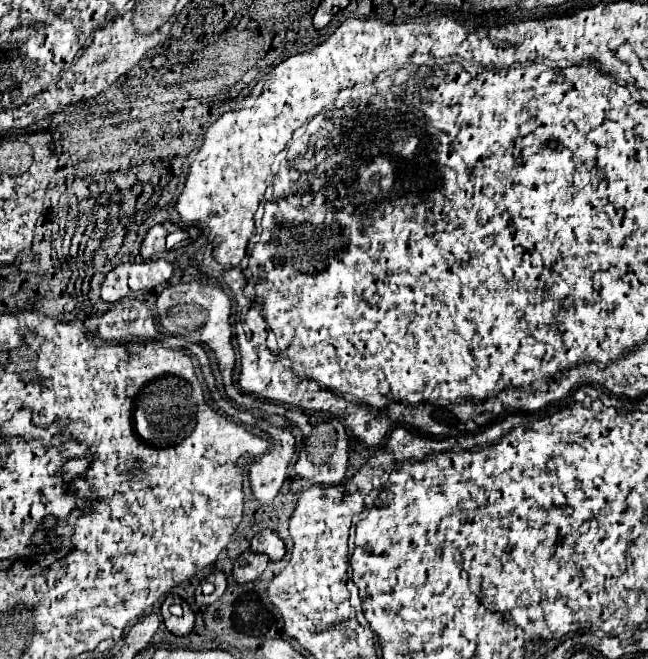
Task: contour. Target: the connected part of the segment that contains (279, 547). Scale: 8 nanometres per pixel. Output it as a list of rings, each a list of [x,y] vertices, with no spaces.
[[[263,530],[251,540],[251,550],[269,556],[271,562],[277,562],[285,556],[285,544],[273,530]]]

